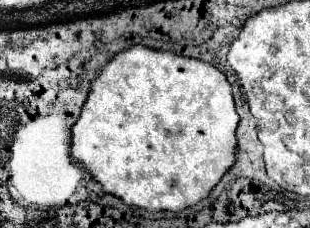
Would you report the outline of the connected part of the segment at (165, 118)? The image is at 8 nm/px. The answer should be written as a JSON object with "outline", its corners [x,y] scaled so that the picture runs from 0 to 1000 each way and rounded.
{"outline":[[[442,189],[365,241],[294,355],[261,504],[229,557],[229,689],[261,715],[345,846],[410,899],[481,925],[584,925],[661,873],[752,724],[765,539],[758,434],[719,311],[623,250]]]}

